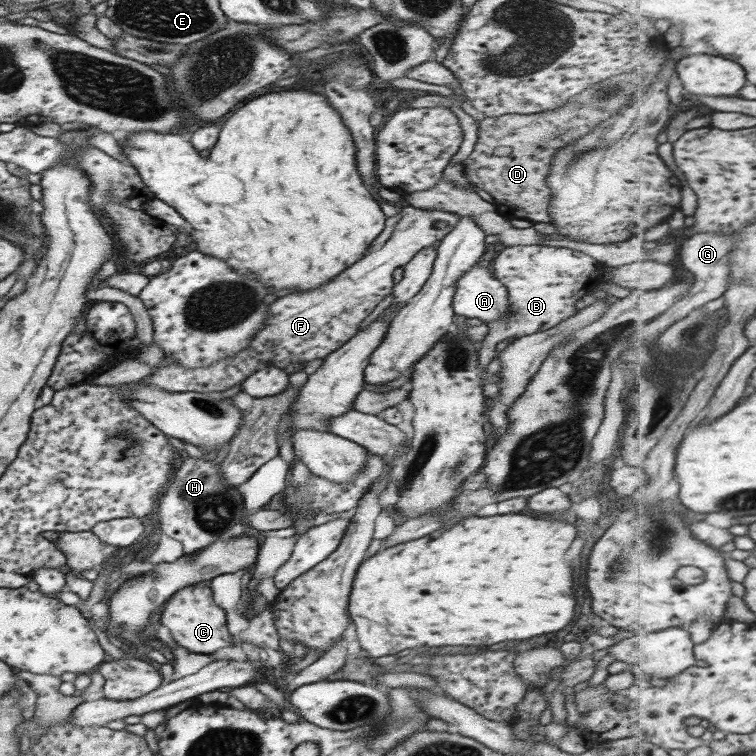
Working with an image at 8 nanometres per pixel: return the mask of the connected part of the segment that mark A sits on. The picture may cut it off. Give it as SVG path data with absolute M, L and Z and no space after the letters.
M476 263L456 282L451 300L455 315L489 324L508 316L507 289Z

